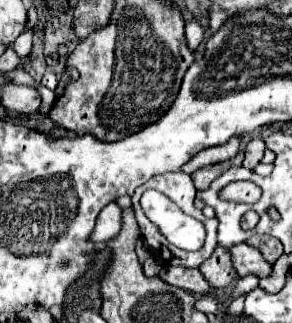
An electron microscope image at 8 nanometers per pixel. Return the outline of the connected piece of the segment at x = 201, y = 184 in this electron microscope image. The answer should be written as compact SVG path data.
M239 152L239 154L237 154L235 158L231 158L231 160L225 160L225 162L219 162L219 164L211 164L211 166L205 166L205 168L193 172L191 178L193 178L193 182L195 182L195 188L197 188L197 190L207 190L217 176L221 176L221 174L223 174L225 170L229 170L231 166L241 166L241 162L243 162L243 152Z

